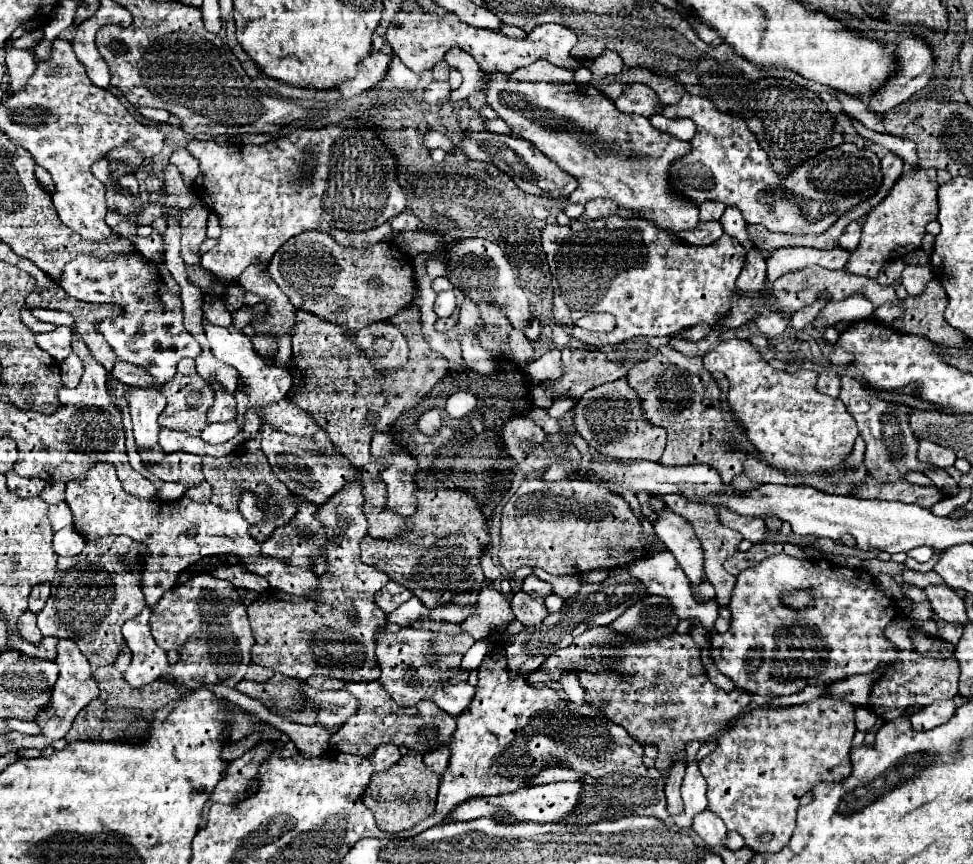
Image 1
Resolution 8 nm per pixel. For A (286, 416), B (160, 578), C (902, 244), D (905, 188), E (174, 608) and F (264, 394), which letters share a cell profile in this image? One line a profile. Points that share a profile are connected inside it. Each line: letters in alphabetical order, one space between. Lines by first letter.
A
B
C D
E
F

